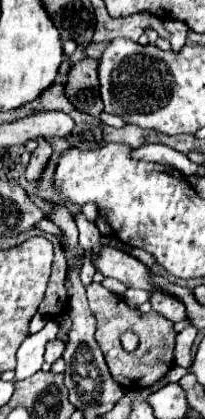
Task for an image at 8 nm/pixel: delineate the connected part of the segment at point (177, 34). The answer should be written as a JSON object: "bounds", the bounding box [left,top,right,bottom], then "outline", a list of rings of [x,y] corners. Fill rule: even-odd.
{"bounds":[164,20,188,52],"outline":[[[166,20],[166,22],[164,22],[164,28],[172,34],[172,40],[170,40],[172,52],[174,52],[174,50],[180,52],[180,50],[184,48],[184,44],[186,44],[188,26],[186,26],[184,22],[180,22],[180,20]]]}

